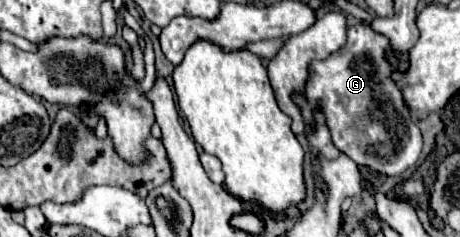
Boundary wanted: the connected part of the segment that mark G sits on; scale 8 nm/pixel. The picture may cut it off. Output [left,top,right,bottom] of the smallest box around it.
[305,22,421,176]

